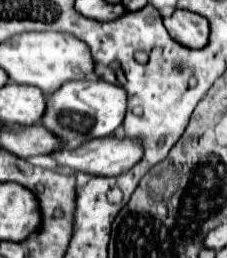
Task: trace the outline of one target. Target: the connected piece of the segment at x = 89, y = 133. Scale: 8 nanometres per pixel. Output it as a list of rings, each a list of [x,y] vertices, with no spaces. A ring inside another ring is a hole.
[[[82,79],[82,81],[68,81],[58,91],[54,91],[46,99],[46,111],[40,119],[40,125],[44,125],[50,133],[54,133],[62,149],[68,147],[80,147],[86,141],[100,139],[112,135],[116,127],[122,125],[126,113],[126,93],[122,87],[106,83],[102,79]]]

